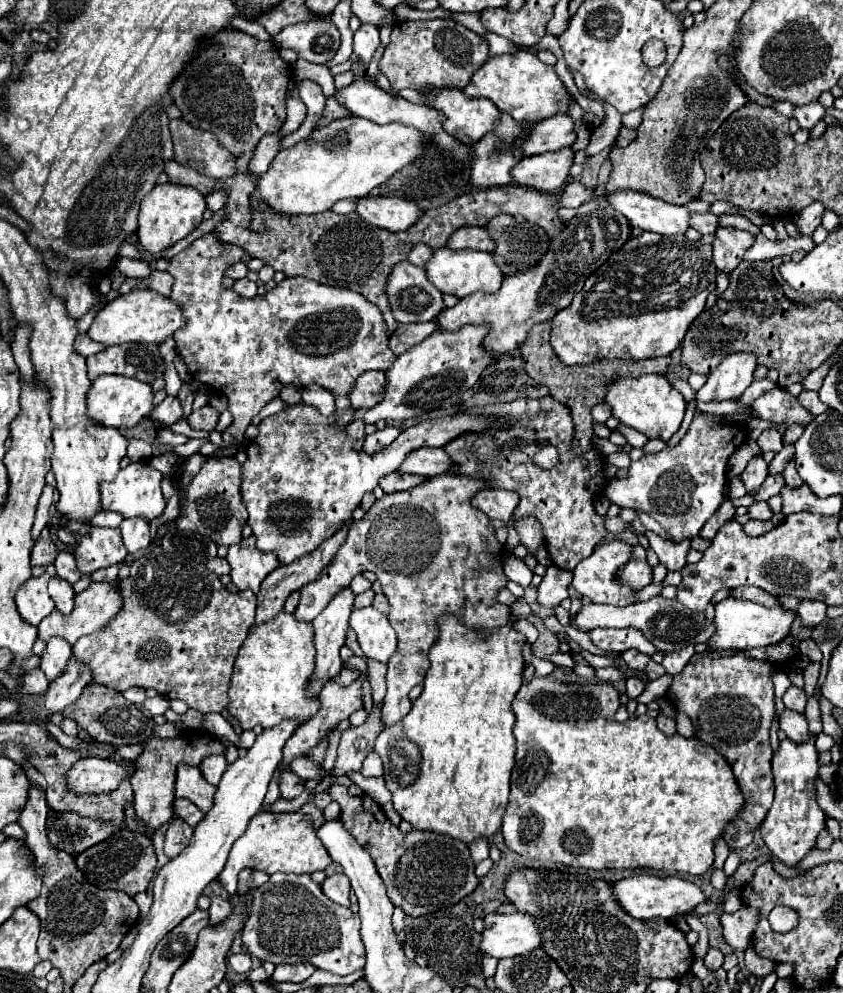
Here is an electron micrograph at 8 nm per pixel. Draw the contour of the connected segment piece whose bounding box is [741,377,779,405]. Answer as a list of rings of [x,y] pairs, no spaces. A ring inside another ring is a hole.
[[[769,377],[767,379],[755,379],[749,387],[747,387],[747,391],[741,395],[741,403],[743,405],[751,405],[751,401],[755,401],[757,397],[761,397],[763,393],[767,393],[767,391],[771,391],[771,389],[775,389],[775,387],[779,387],[775,381],[771,381]]]

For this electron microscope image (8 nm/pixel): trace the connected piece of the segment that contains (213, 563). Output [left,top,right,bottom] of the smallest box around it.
[207,557,231,575]

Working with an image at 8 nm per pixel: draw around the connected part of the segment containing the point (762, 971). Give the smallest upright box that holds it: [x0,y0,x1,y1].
[745,945,775,977]

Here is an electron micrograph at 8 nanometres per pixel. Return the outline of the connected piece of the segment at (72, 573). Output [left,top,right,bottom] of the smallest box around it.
[55,551,81,583]

